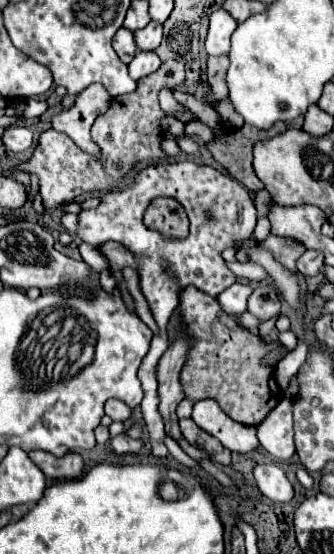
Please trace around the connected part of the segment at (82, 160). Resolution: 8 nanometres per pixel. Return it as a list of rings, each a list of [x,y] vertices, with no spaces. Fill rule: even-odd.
[[[169,59],[155,73],[141,79],[139,87],[133,93],[115,97],[109,109],[103,115],[99,115],[91,127],[91,139],[101,149],[99,159],[77,147],[65,133],[57,133],[53,129],[45,131],[39,137],[33,157],[27,161],[29,171],[39,177],[45,209],[57,209],[83,193],[115,189],[117,183],[131,171],[135,163],[163,159],[165,153],[159,147],[163,135],[163,131],[159,129],[159,119],[163,119],[165,115],[159,107],[157,95],[163,87],[177,87],[183,81],[185,81],[185,65]]]

